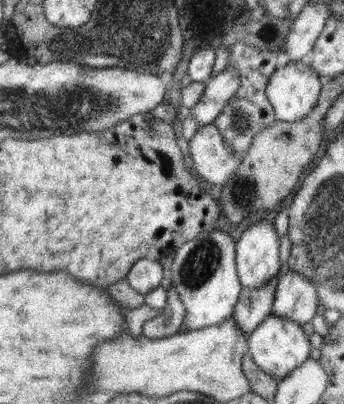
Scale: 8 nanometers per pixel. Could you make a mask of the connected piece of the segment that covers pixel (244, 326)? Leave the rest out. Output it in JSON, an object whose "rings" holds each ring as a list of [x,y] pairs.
{"rings":[[[276,273],[260,288],[242,287],[231,318],[246,336],[259,326],[266,315],[272,314],[273,296],[280,277],[280,274]]]}

